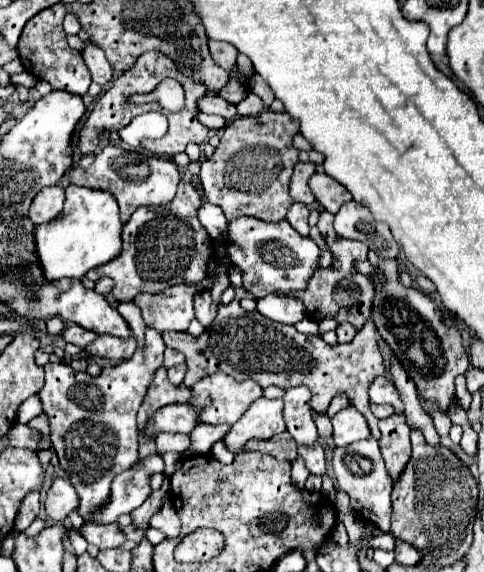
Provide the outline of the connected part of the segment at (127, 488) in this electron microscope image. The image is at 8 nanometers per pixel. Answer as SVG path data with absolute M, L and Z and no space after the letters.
M150 455L142 459L138 467L130 467L124 473L116 475L112 481L112 497L104 505L104 509L98 509L98 513L94 513L94 523L98 525L116 523L120 515L130 513L136 507L140 507L152 493L150 477L162 471L164 471L162 457Z

